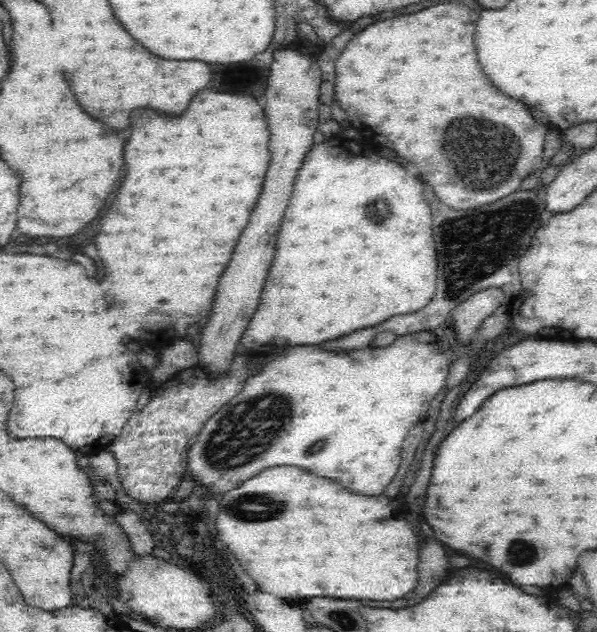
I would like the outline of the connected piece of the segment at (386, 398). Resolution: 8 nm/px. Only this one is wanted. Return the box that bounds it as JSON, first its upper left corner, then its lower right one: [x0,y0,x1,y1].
[186,332,451,495]

